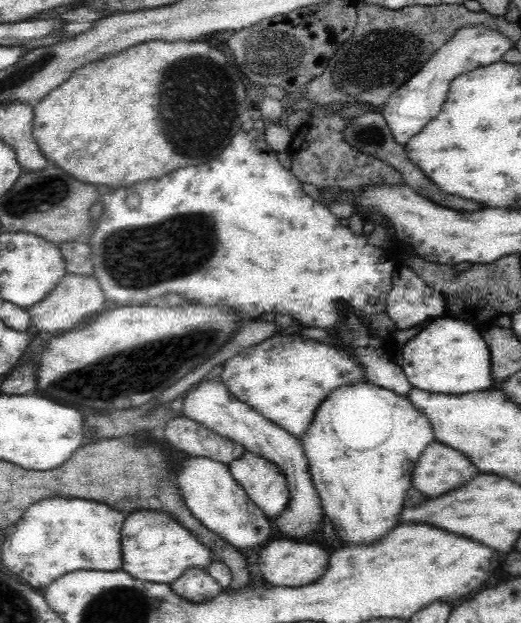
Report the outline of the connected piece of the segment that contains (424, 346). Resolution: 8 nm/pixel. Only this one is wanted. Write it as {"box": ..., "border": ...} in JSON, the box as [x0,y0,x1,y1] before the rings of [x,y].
{"box":[402,319,498,397],"border":[[[432,319],[428,327],[424,327],[416,337],[412,337],[402,347],[404,357],[404,373],[416,389],[426,393],[442,393],[450,397],[460,397],[466,393],[482,393],[498,389],[498,381],[492,377],[492,357],[488,351],[488,343],[484,343],[482,335],[476,327],[458,321],[458,319]]]}

